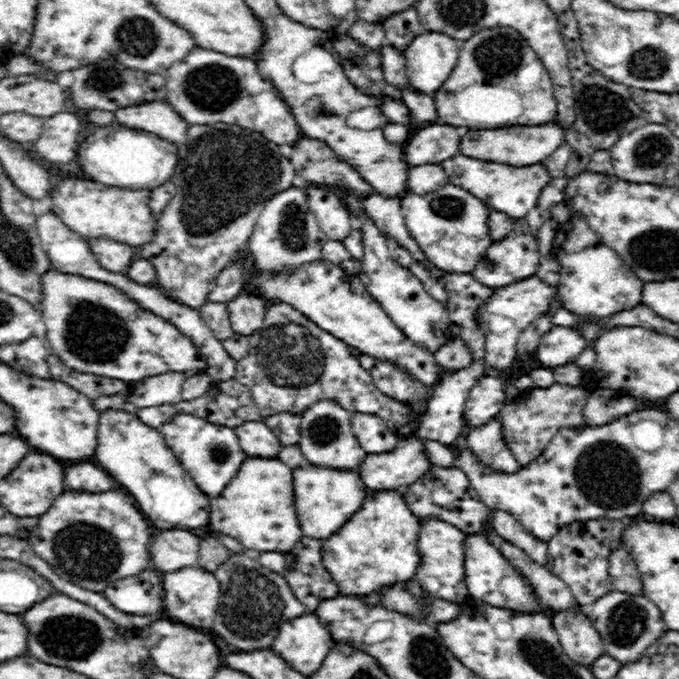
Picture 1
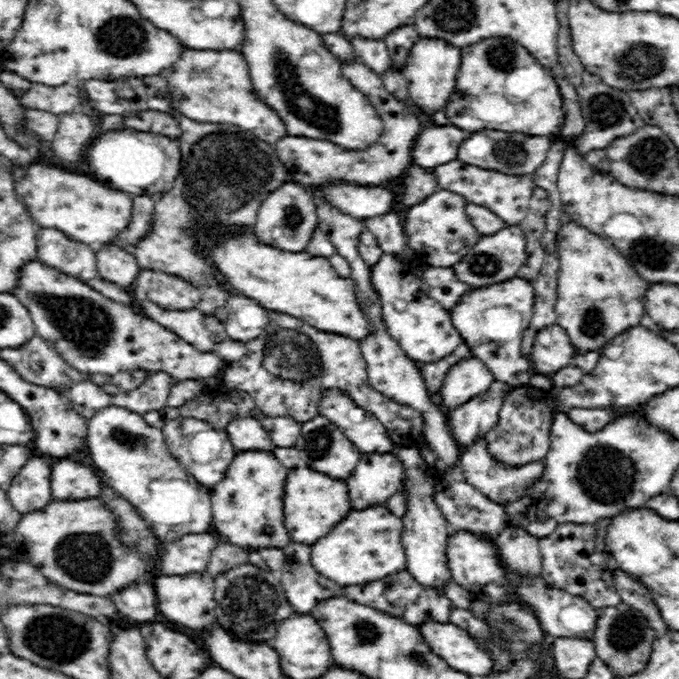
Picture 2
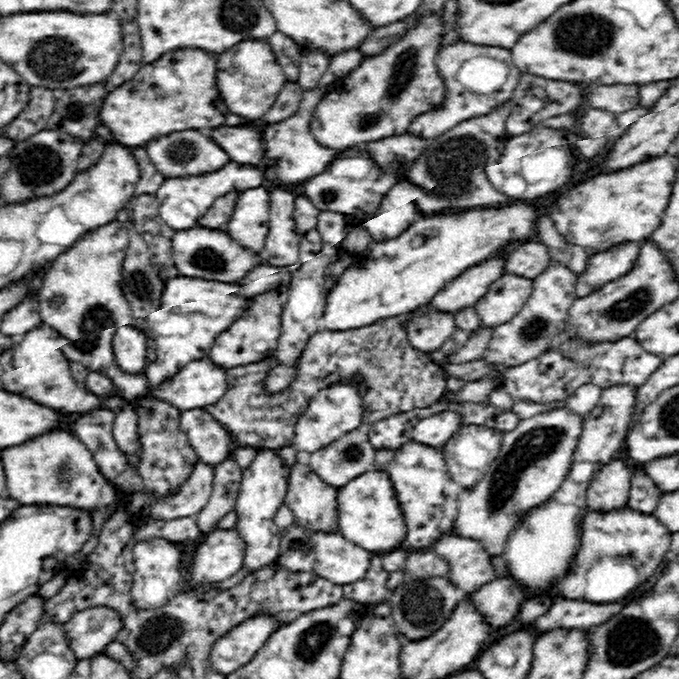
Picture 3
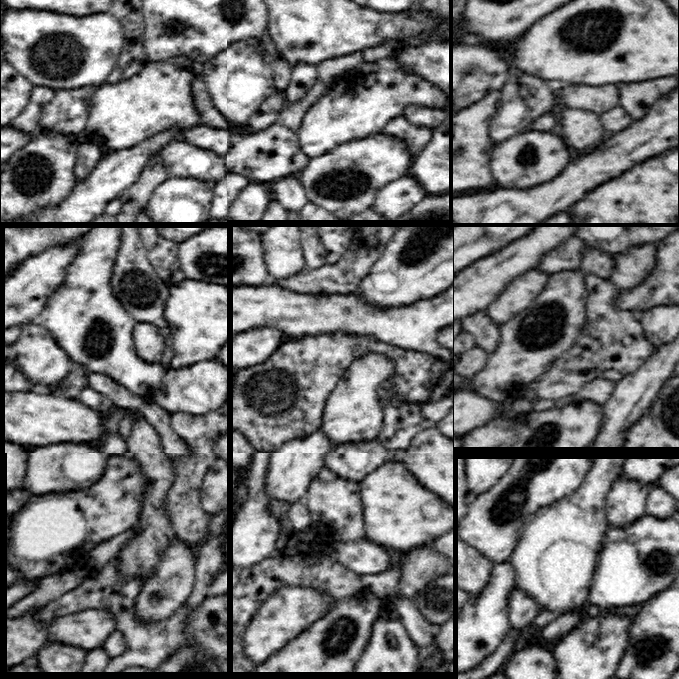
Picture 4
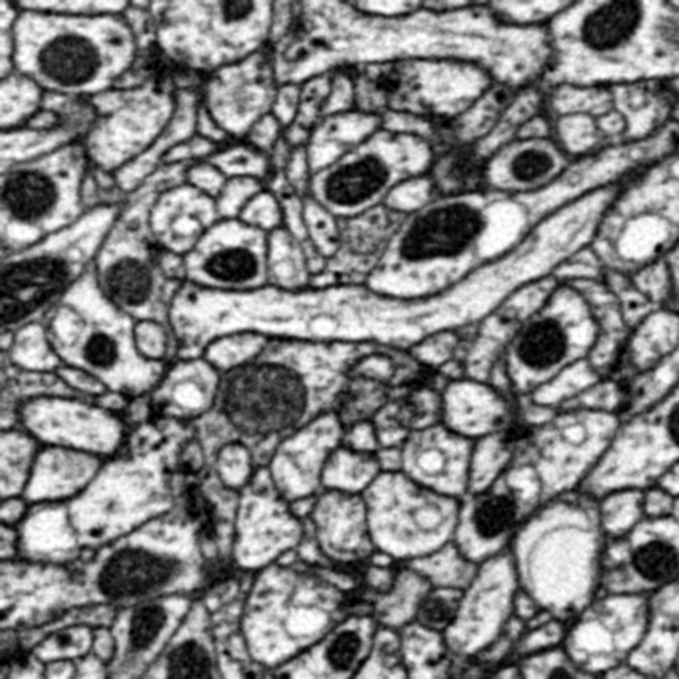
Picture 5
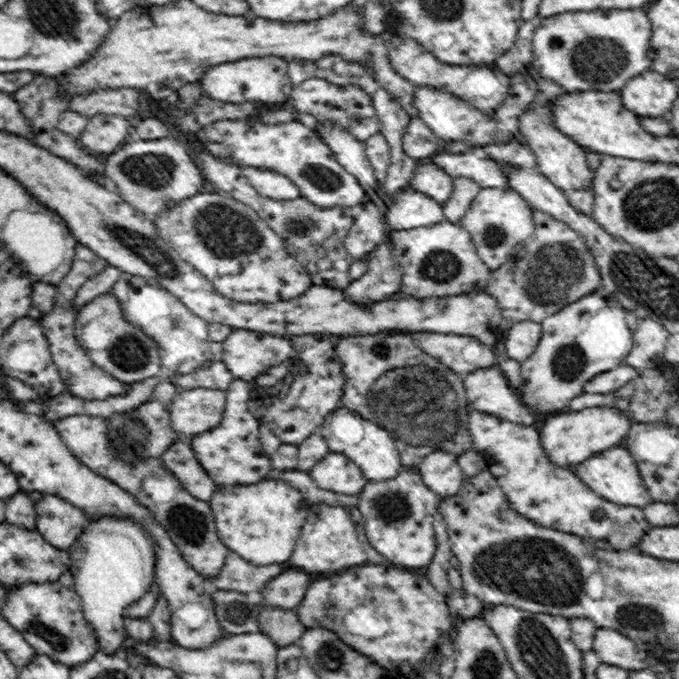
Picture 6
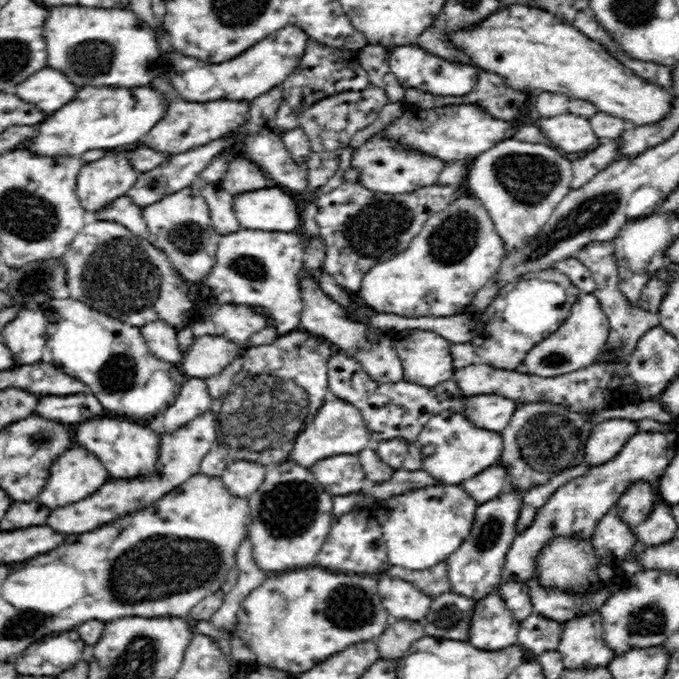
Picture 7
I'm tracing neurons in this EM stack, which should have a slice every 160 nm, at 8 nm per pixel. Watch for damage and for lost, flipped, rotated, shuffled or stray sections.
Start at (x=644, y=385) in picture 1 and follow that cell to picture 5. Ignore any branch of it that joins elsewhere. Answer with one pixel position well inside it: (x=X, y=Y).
(x=30, y=350)

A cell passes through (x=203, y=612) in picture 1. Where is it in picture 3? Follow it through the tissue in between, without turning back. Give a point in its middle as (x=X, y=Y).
(x=498, y=602)

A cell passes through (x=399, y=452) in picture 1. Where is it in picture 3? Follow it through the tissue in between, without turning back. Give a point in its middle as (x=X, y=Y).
(x=314, y=504)

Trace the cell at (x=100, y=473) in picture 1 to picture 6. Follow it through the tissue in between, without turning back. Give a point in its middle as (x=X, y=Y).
(x=58, y=523)

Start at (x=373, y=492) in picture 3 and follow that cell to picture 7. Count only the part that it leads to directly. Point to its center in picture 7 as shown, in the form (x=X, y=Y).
(x=420, y=528)

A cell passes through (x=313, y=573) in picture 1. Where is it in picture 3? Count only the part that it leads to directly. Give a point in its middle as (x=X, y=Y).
(x=371, y=590)

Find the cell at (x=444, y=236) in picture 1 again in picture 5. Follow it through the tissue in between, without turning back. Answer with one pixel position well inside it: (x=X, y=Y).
(x=262, y=211)

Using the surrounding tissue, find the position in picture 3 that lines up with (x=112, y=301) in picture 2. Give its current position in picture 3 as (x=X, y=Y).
(x=559, y=304)

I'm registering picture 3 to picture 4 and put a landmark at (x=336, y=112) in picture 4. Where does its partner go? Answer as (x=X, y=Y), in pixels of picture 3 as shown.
(x=348, y=116)

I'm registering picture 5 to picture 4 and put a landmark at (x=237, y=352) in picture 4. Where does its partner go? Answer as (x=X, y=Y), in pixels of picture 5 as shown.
(x=230, y=352)

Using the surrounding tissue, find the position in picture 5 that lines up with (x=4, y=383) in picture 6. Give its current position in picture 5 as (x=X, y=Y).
(x=674, y=383)

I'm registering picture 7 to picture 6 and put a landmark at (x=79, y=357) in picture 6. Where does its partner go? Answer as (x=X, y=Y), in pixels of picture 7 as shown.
(x=599, y=357)

